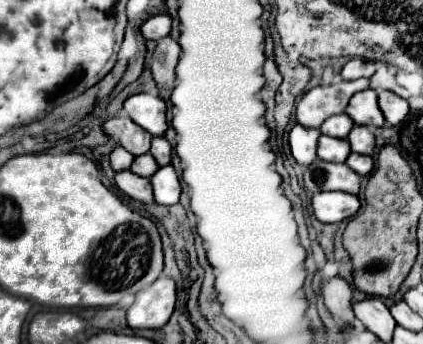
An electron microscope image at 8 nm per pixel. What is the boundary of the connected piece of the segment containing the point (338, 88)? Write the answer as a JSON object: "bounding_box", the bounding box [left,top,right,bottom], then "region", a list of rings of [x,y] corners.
{"bounding_box":[297,79,369,127],"region":[[[369,79],[341,81],[337,85],[319,85],[307,91],[297,105],[297,123],[309,127],[321,127],[321,123],[337,113],[343,113],[349,99],[357,93],[369,89]]]}

